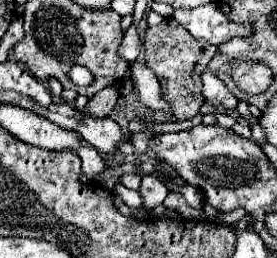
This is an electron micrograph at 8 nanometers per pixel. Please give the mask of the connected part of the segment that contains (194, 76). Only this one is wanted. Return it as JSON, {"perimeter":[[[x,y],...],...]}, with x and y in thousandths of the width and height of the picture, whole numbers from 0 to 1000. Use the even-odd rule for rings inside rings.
{"perimeter":[[[599,70],[570,101],[542,101],[527,116],[520,240],[599,341],[585,388],[606,395],[635,465],[686,465],[722,434],[722,411],[736,403],[722,295],[765,233],[765,202],[780,202],[780,186],[758,163],[700,147],[686,124],[671,124],[671,109],[657,109],[621,70]]]}

